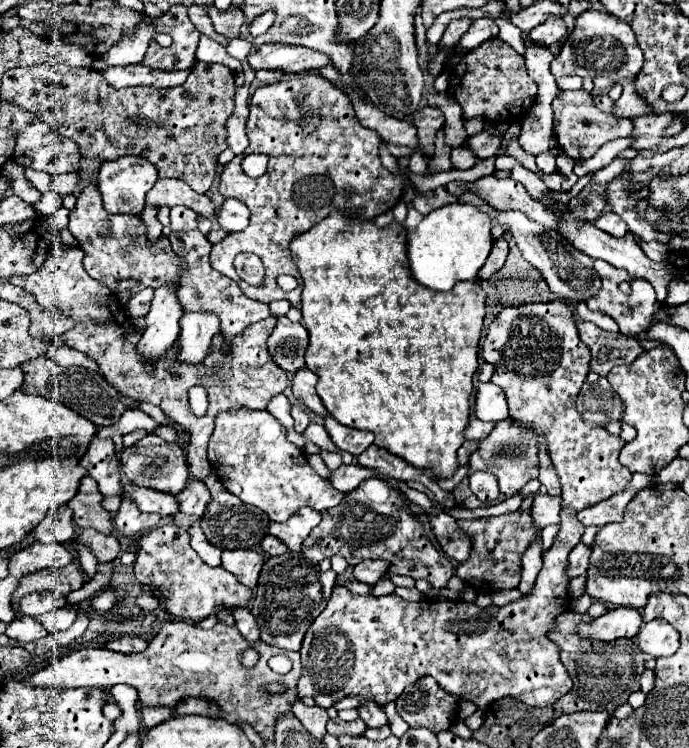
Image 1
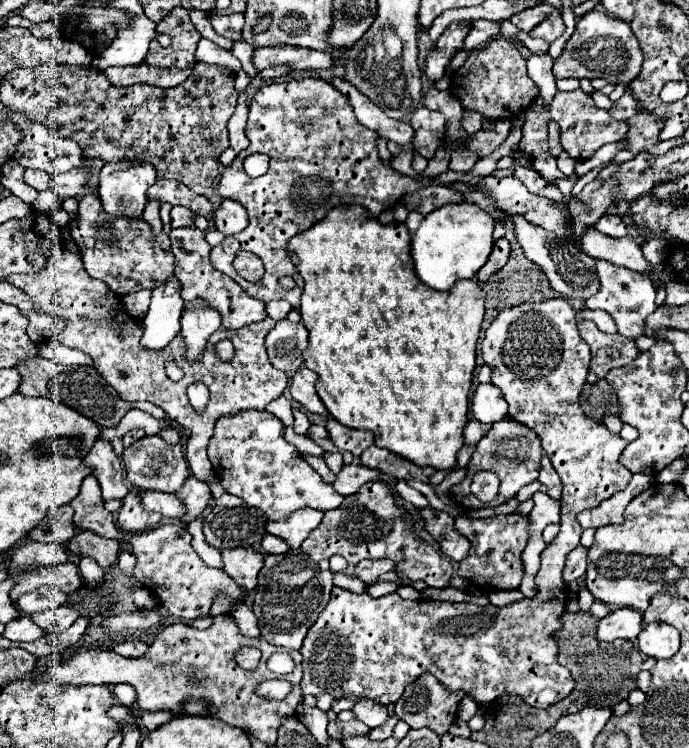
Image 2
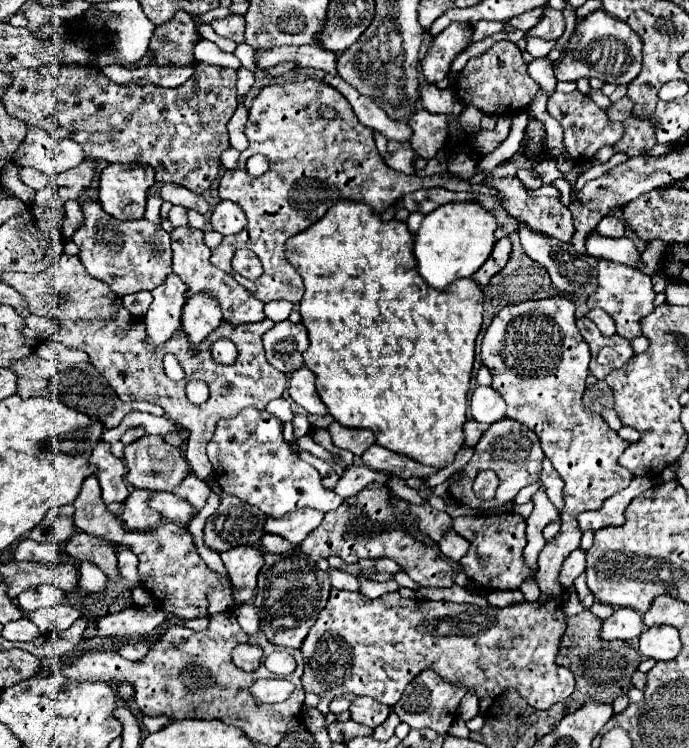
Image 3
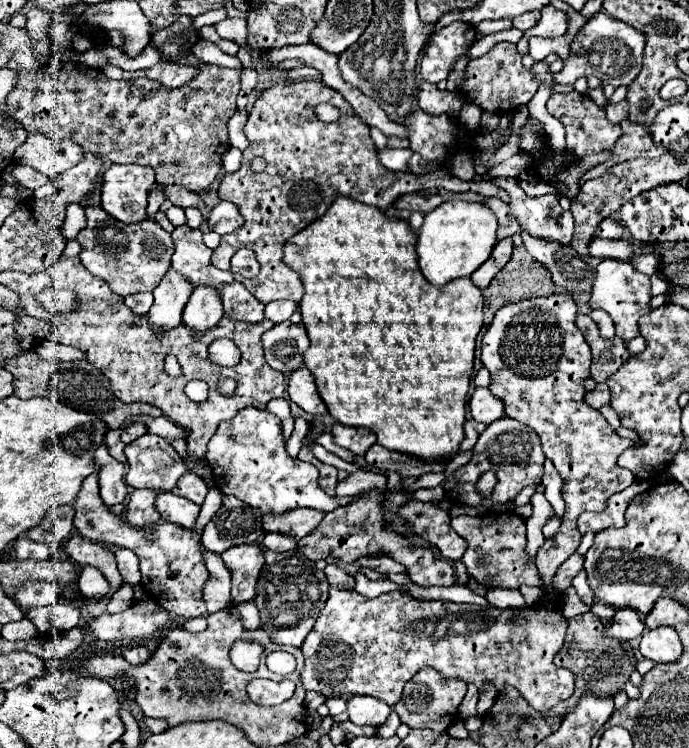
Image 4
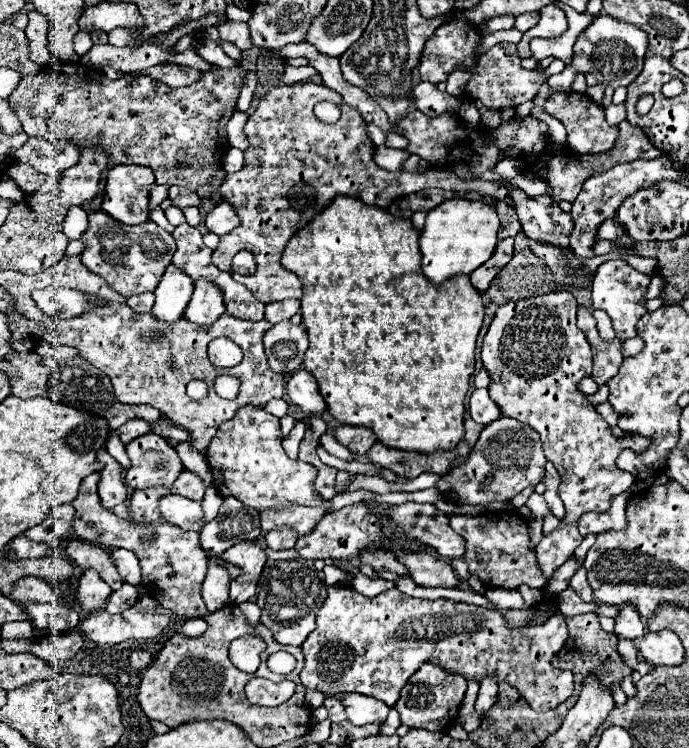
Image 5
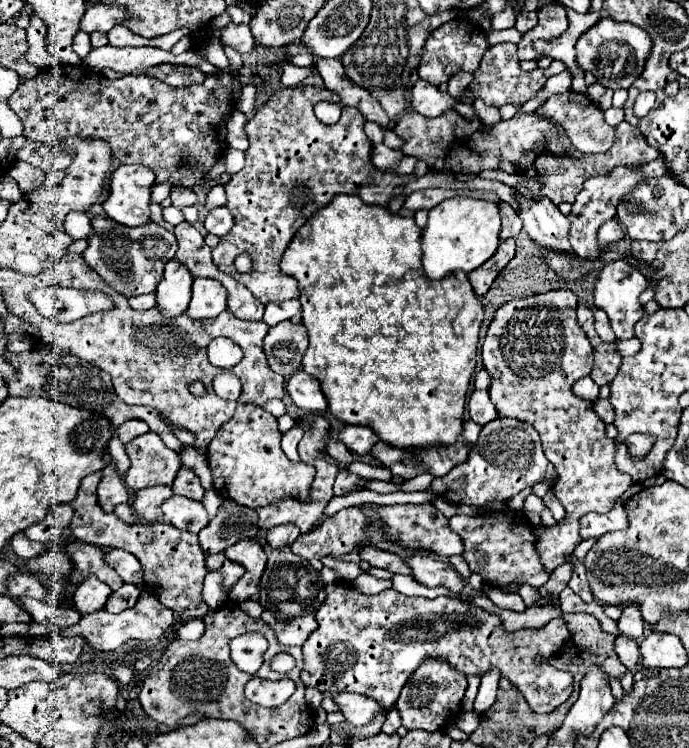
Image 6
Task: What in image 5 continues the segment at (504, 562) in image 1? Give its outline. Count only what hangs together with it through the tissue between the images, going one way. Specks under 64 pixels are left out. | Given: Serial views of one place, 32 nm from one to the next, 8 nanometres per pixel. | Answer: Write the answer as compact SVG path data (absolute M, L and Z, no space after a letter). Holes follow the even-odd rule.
M504 510L480 516L450 516L450 526L466 542L464 560L468 562L470 574L480 576L486 588L518 588L520 584L542 588L546 582L530 548L528 522L518 512Z

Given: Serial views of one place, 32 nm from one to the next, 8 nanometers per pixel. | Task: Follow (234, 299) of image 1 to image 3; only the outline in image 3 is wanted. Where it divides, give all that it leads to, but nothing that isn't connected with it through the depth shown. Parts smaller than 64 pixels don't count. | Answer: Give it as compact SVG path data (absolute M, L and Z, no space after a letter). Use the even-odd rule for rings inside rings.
M180 226L172 230L172 268L174 272L190 286L188 296L196 294L198 290L208 290L218 302L224 312L224 320L230 324L248 324L248 322L260 322L264 320L264 304L256 300L244 286L240 286L232 274L218 270L216 266L210 264L210 248L204 244L204 232L194 230L190 226Z

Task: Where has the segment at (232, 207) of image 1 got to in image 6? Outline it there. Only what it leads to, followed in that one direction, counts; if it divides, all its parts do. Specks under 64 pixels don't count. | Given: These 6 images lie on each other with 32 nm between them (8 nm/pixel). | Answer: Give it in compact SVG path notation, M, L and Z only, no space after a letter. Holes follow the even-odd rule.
M226 206L222 208L214 208L208 212L206 220L204 220L204 228L210 232L210 234L216 234L216 236L224 236L232 230L232 214L228 212Z

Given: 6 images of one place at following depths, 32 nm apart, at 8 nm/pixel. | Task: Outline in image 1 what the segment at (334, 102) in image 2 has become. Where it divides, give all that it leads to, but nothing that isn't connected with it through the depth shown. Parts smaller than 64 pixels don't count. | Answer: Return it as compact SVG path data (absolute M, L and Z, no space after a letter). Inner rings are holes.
M318 74L260 86L250 100L246 136L250 138L250 146L224 166L218 190L224 198L236 198L248 206L250 224L246 230L228 234L222 242L214 244L210 264L214 270L232 278L248 298L266 304L286 298L294 308L300 308L302 278L288 252L290 240L322 222L334 210L344 214L358 210L358 218L372 220L402 200L410 180L396 180L396 176L380 164L378 146L382 138L378 132L364 128L356 120L348 96ZM250 152L270 158L268 172L260 178L250 178L242 170L242 160ZM238 252L252 252L262 260L266 268L262 286L250 286L236 274L232 262ZM280 274L294 276L298 288L284 292L276 284Z

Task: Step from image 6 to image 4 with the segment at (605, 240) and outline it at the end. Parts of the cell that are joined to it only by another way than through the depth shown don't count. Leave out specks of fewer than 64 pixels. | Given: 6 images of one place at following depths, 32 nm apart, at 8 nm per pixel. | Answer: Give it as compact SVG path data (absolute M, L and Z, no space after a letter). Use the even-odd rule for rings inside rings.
M608 218L602 220L602 224L596 230L596 236L600 238L608 238L608 240L620 240L624 234L624 226L616 220L616 218Z

